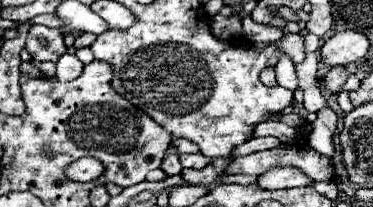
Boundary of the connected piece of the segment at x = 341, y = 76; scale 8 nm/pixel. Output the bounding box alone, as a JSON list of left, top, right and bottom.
[325,66,349,94]

